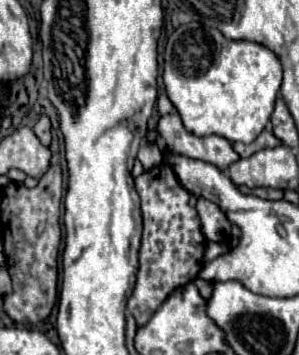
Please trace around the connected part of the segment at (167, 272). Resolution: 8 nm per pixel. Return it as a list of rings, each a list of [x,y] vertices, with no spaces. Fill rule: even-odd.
[[[159,164],[153,170],[143,172],[139,178],[135,178],[135,190],[141,198],[143,238],[139,248],[137,282],[127,308],[135,316],[137,326],[143,326],[173,290],[195,280],[197,270],[203,266],[207,240],[201,234],[201,224],[197,226],[197,210],[189,206],[189,192],[181,188],[171,166]]]

